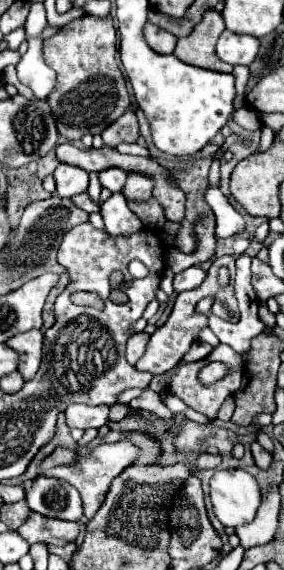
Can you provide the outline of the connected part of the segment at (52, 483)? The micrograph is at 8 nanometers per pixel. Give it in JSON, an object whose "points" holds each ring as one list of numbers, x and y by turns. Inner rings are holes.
{"points":[[37,476,27,480,23,488,27,494,25,500,33,512,59,520,81,520,81,496,71,484,47,476]]}

